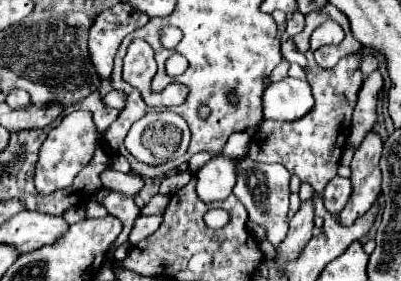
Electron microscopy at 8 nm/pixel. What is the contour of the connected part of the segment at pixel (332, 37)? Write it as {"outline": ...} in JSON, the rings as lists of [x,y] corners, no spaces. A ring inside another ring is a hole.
{"outline":[[[327,20],[319,28],[315,28],[315,32],[311,34],[310,48],[305,54],[307,56],[305,74],[307,74],[307,82],[315,98],[313,112],[289,124],[277,124],[275,120],[263,120],[259,126],[259,132],[255,134],[255,138],[251,138],[249,152],[247,152],[251,160],[283,164],[291,174],[297,174],[303,182],[309,182],[317,194],[321,194],[327,182],[337,176],[343,146],[351,132],[351,114],[357,102],[357,92],[363,82],[363,74],[359,72],[361,52],[343,58],[331,70],[323,70],[314,59],[314,52],[320,46],[337,45],[343,39],[343,29],[333,20]]]}

